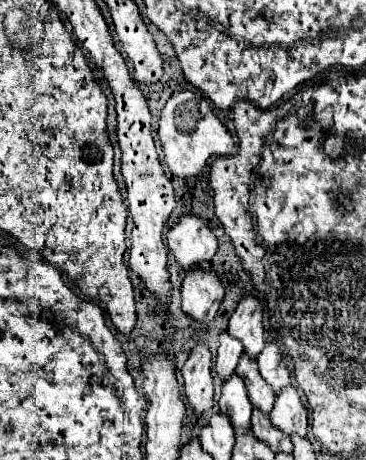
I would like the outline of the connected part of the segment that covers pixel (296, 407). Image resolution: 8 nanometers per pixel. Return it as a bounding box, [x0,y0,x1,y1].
[269,386,307,436]

